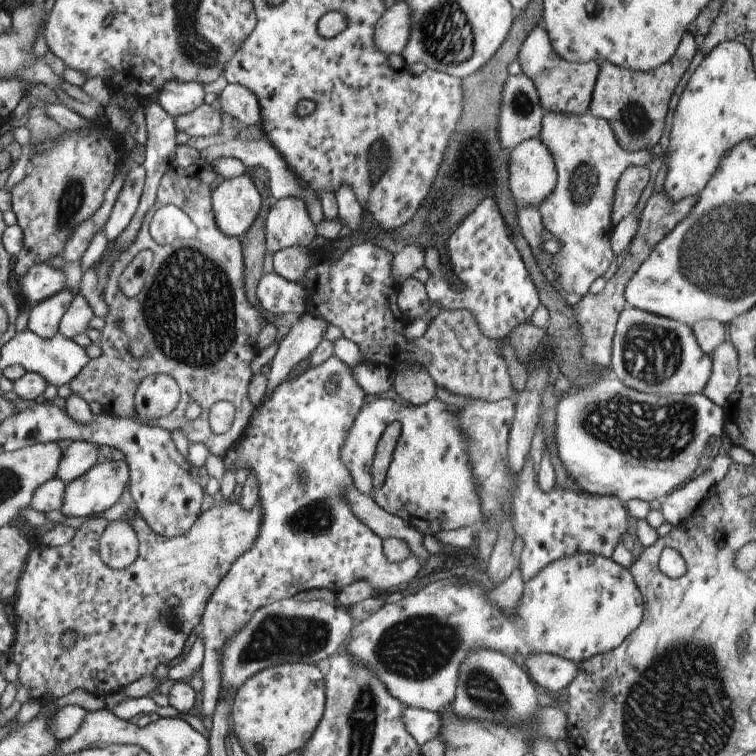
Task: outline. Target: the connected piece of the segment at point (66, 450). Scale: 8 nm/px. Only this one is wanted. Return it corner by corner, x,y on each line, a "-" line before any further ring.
71,441
62,445
62,457
56,470
56,476
64,483
68,483
86,473
98,462
99,447
87,441

